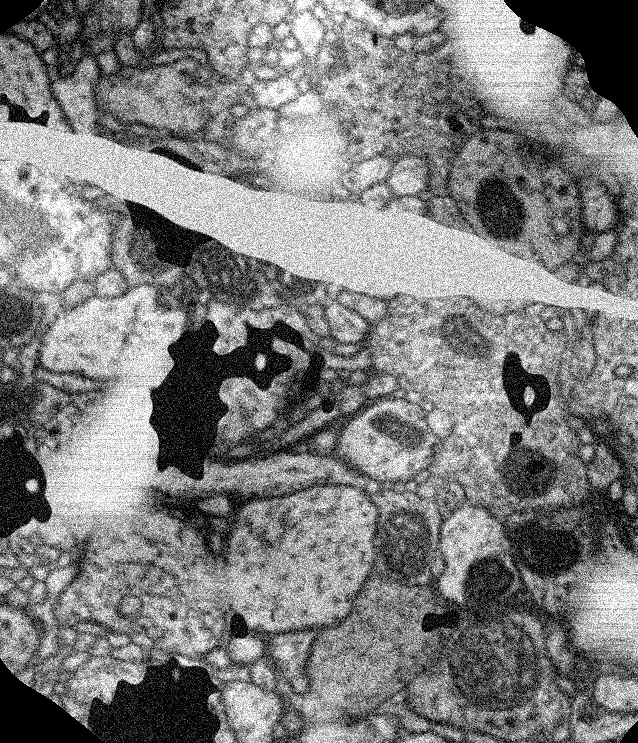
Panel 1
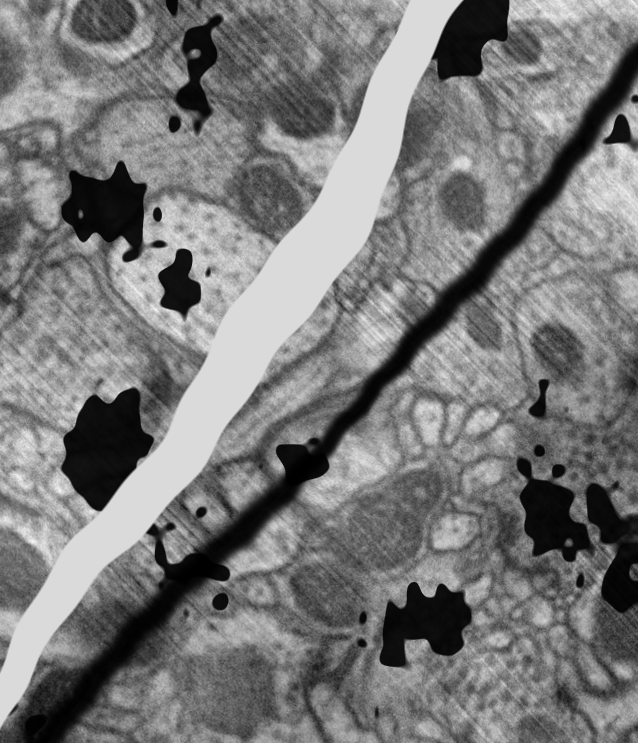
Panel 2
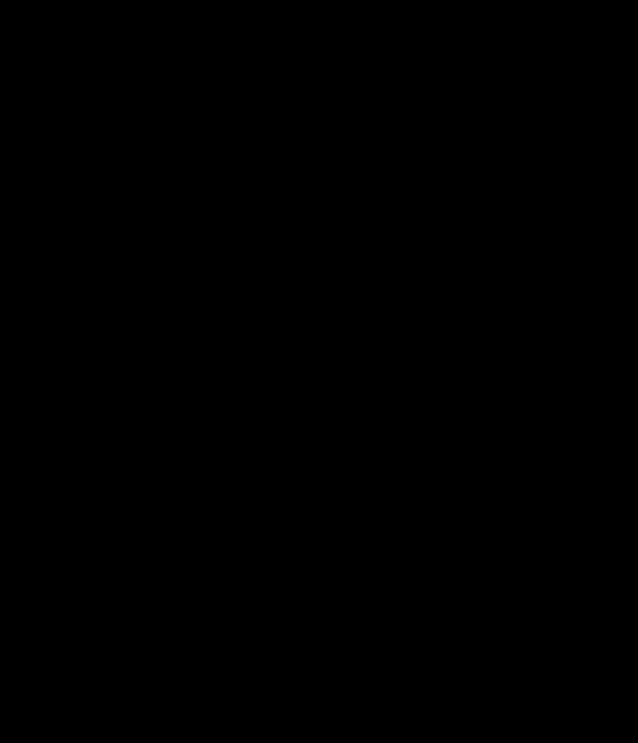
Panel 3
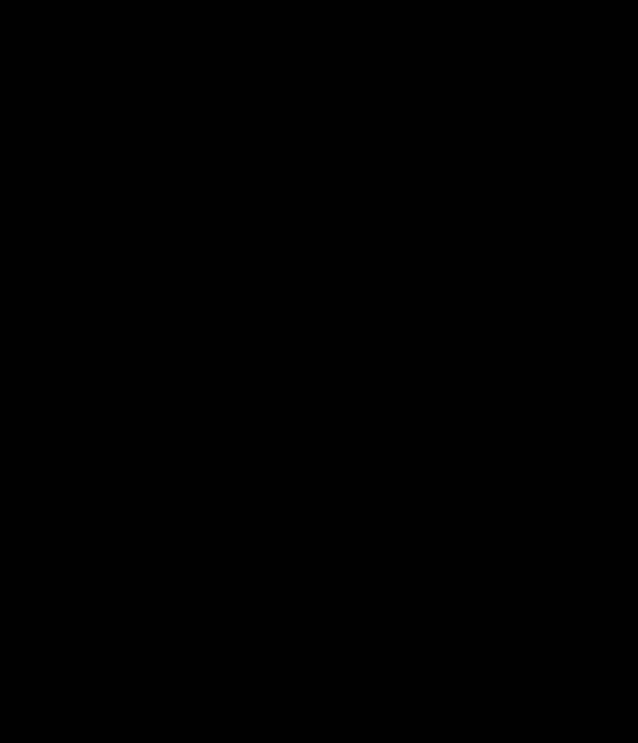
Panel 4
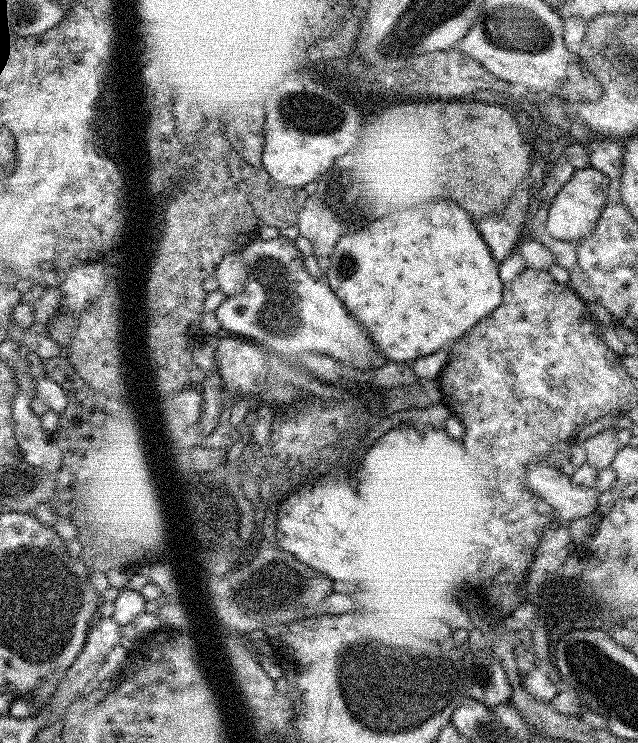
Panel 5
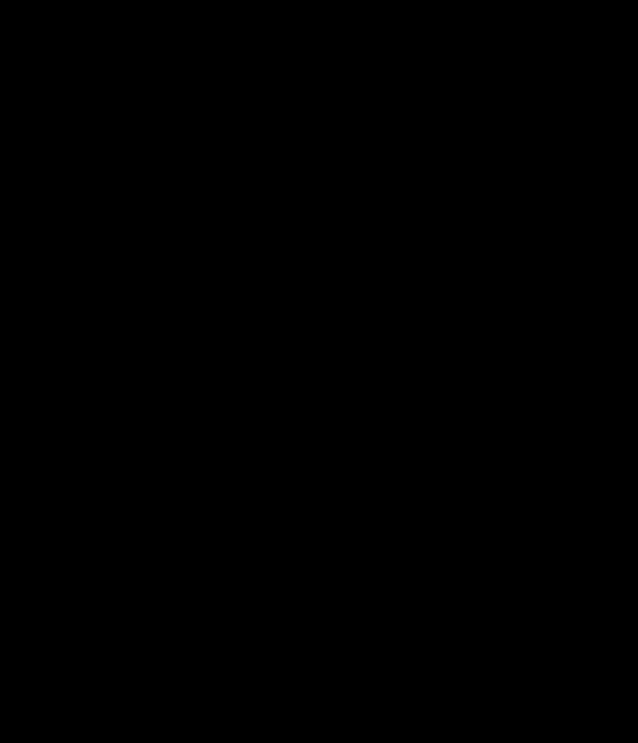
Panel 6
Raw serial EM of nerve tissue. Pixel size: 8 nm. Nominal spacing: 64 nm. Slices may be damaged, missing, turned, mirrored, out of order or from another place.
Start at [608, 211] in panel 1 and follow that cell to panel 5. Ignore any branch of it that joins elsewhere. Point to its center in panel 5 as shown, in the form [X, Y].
[84, 284]

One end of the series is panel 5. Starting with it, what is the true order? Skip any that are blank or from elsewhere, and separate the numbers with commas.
5, 2, 1

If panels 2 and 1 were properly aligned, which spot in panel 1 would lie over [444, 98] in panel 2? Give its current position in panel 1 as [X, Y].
[587, 551]

